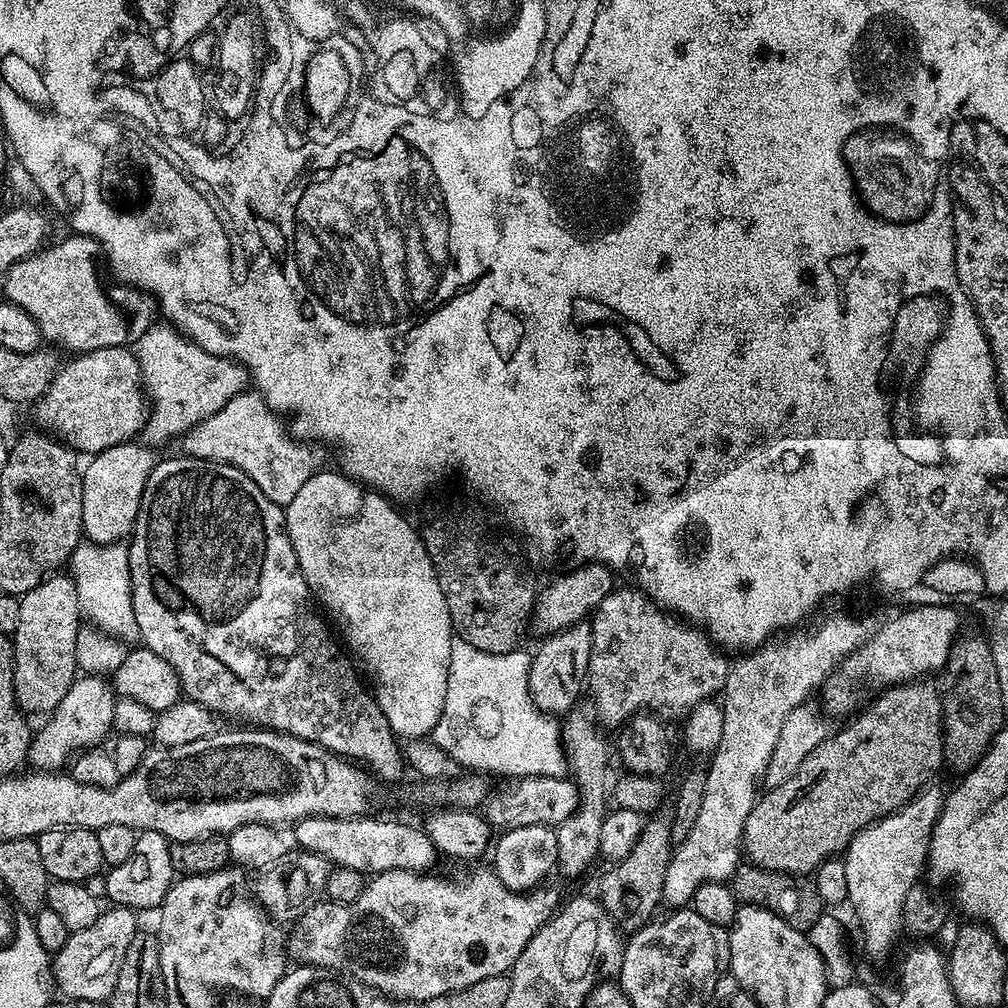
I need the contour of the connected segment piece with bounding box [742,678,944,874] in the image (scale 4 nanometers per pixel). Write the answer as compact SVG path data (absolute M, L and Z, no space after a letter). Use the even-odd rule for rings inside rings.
M928 678L919 680L909 680L906 684L893 684L881 691L880 696L864 713L853 715L847 721L848 728L841 732L833 731L822 743L811 750L809 756L802 762L801 768L797 770L792 778L787 779L777 788L769 788L757 799L756 805L750 810L750 818L746 818L744 823L744 838L742 841L742 852L751 863L757 864L759 868L764 868L768 872L786 872L789 874L804 874L800 872L815 873L816 867L823 860L830 860L839 857L852 841L866 826L870 826L875 820L881 820L884 816L896 811L906 802L910 802L929 787L932 775L944 764L944 722L943 722L943 702L941 689L936 689L932 685L933 681Z

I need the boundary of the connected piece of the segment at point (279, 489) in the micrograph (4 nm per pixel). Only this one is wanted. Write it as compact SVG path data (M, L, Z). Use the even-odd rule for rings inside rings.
M245 390L230 398L222 410L179 437L179 451L199 460L217 460L234 465L259 486L270 502L287 506L321 464L312 449L315 447L304 442L295 444L293 433L288 433L280 420L283 419L269 408L259 392Z

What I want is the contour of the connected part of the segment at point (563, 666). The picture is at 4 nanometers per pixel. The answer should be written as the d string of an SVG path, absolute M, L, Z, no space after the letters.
M580 621L545 637L537 652L533 653L528 675L528 689L537 708L551 716L562 716L577 704L580 692L583 693L587 679L590 650L593 648L592 626L589 621Z

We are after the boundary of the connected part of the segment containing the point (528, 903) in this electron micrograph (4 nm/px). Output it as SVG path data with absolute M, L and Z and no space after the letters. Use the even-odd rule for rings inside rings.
M488 866L470 873L461 884L432 875L436 874L410 870L375 873L354 902L321 902L305 912L293 927L297 928L287 937L287 951L295 959L297 956L301 965L317 970L329 968L348 976L357 975L352 977L355 983L365 984L383 996L419 1002L474 986L474 982L482 982L482 978L511 973L518 954L526 950L526 942L530 942L532 935L548 923L561 903L559 894L547 886L529 892L508 889Z

